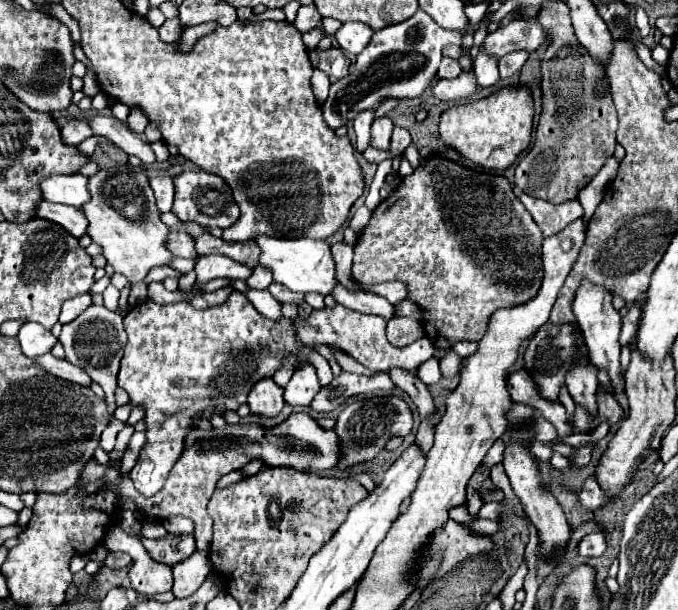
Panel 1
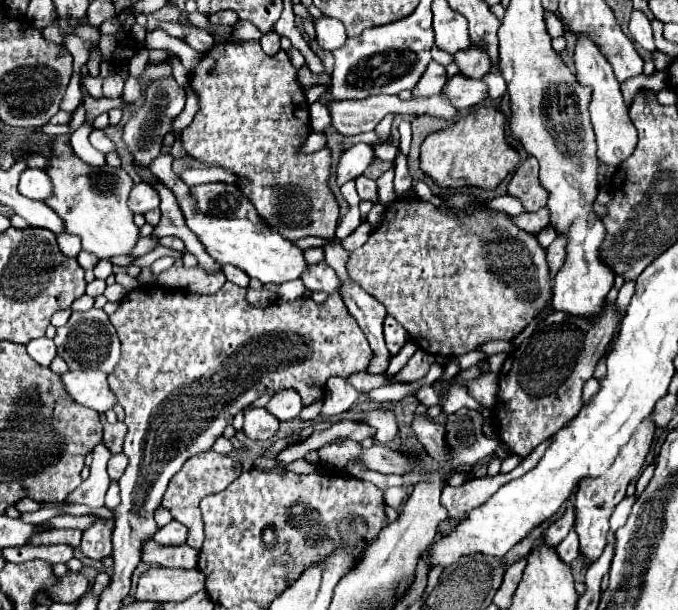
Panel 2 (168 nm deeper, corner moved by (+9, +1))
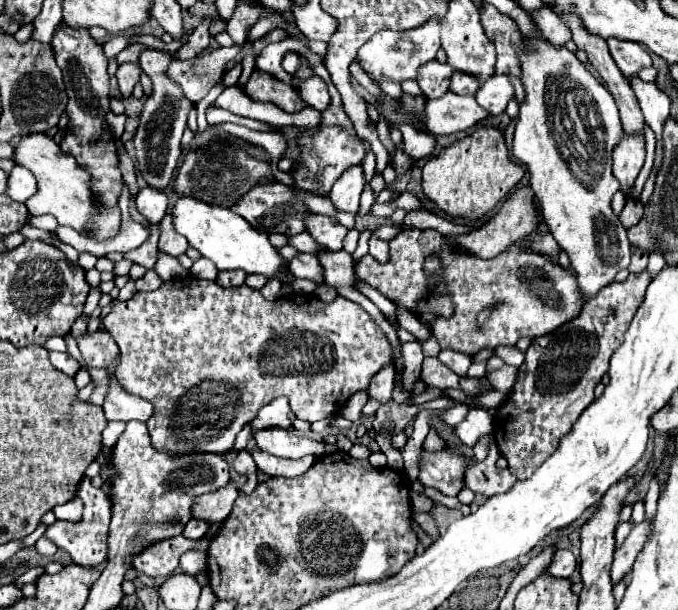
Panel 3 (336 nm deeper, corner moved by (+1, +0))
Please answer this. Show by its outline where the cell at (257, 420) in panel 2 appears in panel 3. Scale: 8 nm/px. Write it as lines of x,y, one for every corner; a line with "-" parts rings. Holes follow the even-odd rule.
263,430
261,434
257,434
255,442
259,450
291,460
303,458
305,454
329,454
333,450
339,450
335,444
323,446
321,442
289,434
289,430

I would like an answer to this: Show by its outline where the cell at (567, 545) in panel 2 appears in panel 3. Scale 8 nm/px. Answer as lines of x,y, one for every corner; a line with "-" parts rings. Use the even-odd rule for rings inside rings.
557,550
551,558
551,564
545,568
545,574
553,576
553,578
569,578
573,574
575,566
577,566
577,562
575,562
573,552

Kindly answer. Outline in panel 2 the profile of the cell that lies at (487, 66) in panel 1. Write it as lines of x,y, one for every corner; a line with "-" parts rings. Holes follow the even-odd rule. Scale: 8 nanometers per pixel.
485,73
481,77
481,81
487,85
491,99
497,99
497,97
501,97
505,93
505,79
499,73

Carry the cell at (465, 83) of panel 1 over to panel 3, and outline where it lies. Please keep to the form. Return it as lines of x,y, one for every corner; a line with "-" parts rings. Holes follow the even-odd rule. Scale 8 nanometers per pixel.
493,76
489,78
489,82
485,82
485,86
481,86
475,94
477,102
489,110
489,114
501,114
505,112
509,100
515,96
513,84
507,76

